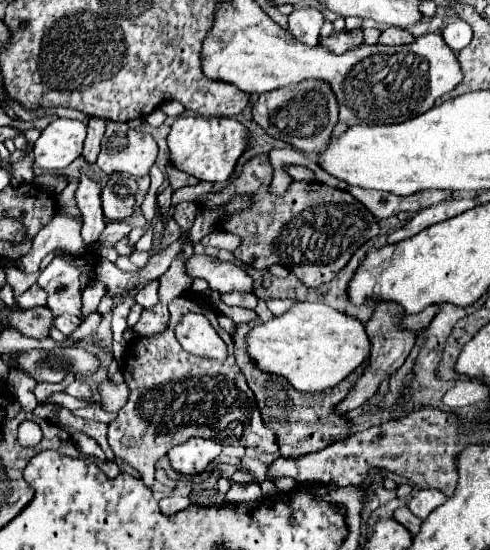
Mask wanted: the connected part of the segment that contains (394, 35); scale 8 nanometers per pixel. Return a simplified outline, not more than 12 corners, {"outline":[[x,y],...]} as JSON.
{"outline":[[390,26],[382,32],[382,44],[410,44],[414,36],[404,28]]}

